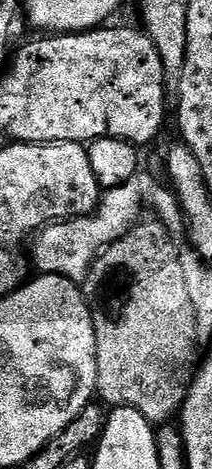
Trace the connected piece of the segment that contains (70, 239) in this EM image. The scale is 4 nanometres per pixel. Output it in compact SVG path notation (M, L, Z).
M139 170L123 186L108 189L102 195L101 203L94 213L46 225L34 239L36 242L33 256L31 252L32 263L34 260L40 273L65 276L76 284L82 283L81 280L86 281L97 256L125 236L140 221L143 205L154 208L154 215L174 239L181 240L186 237L187 221L176 193L166 185L164 187L157 183L151 173Z

